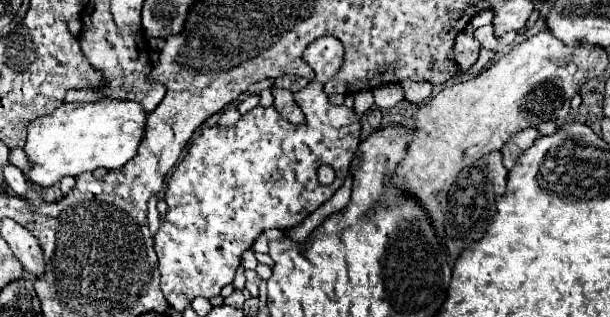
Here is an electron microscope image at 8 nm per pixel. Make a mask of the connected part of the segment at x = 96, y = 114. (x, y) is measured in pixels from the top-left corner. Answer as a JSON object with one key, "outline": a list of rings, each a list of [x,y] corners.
{"outline":[[[134,101],[64,103],[52,115],[34,119],[28,125],[24,153],[32,165],[26,179],[38,187],[52,187],[66,175],[80,175],[94,169],[120,169],[128,163],[142,141],[146,125],[144,109]]]}

